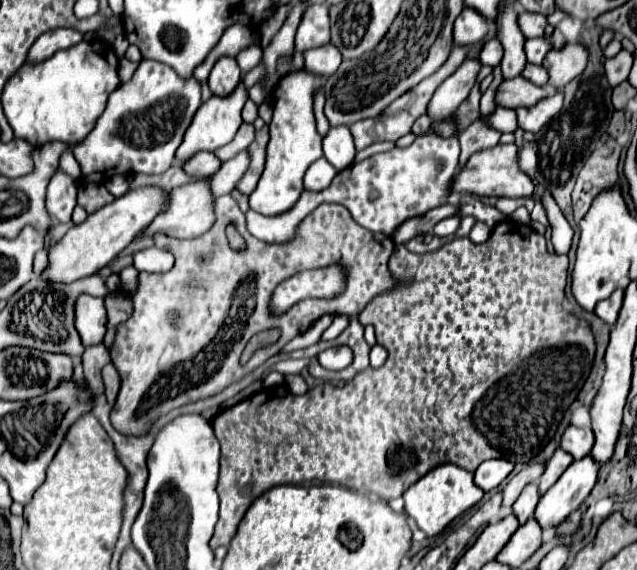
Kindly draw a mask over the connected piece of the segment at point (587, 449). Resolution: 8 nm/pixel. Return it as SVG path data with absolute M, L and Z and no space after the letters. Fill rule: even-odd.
M567 426L563 438L561 438L561 448L567 450L575 460L581 460L591 454L591 448L595 444L593 430L591 428L577 428L577 426Z

